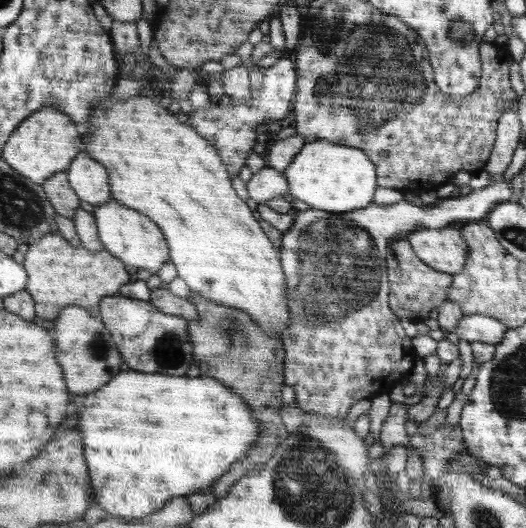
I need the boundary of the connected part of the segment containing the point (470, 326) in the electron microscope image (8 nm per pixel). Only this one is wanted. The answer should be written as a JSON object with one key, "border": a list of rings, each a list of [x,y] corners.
{"border":[[[469,314],[463,316],[452,332],[469,343],[482,341],[497,345],[501,340],[506,339],[508,328],[497,318],[489,317],[487,314]]]}

